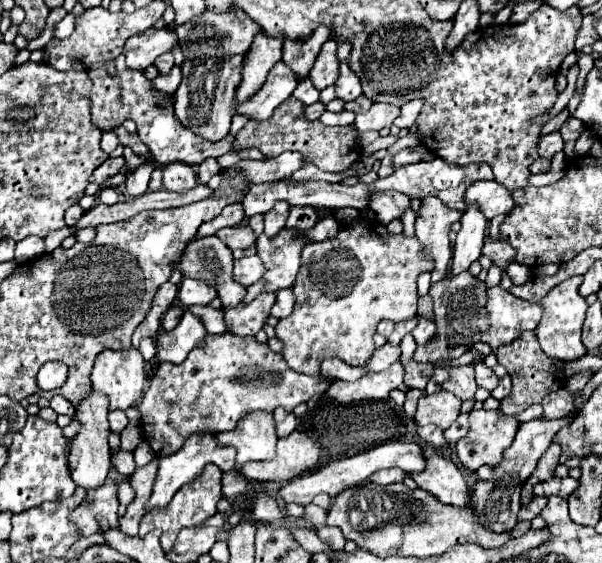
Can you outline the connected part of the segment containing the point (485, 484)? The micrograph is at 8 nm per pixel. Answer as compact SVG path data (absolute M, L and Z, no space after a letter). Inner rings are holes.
M582 391L574 393L574 409L562 417L562 419L556 419L556 421L548 421L544 417L540 419L532 419L532 421L526 421L526 423L520 423L518 427L518 433L516 433L516 439L514 443L504 451L504 459L500 465L496 465L498 469L498 477L492 477L490 481L478 481L478 485L474 485L472 489L472 499L470 499L470 507L478 509L480 517L482 517L482 523L484 525L490 525L490 529L494 531L502 531L502 529L514 529L516 525L516 515L518 515L518 509L520 509L520 487L522 483L532 475L540 455L548 449L548 445L552 443L552 437L564 427L564 425L570 425L574 419L576 419L576 407L582 405Z

